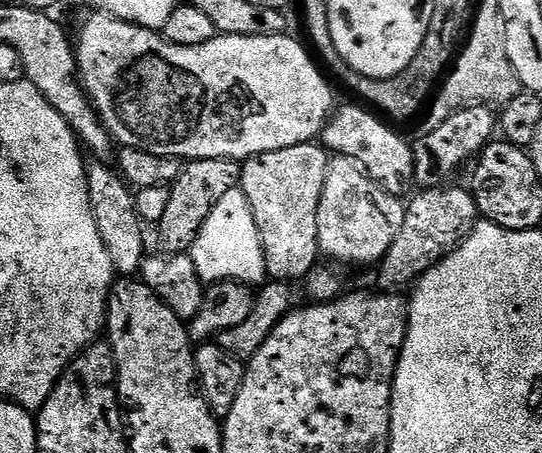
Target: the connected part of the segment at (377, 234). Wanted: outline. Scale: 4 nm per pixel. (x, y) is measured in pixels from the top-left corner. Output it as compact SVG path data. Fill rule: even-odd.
M342 156L332 157L327 163L325 188L321 188L321 200L317 208L320 255L344 267L382 262L393 240L397 240L401 224L405 224L406 211L406 205L396 195L382 190L358 162Z

